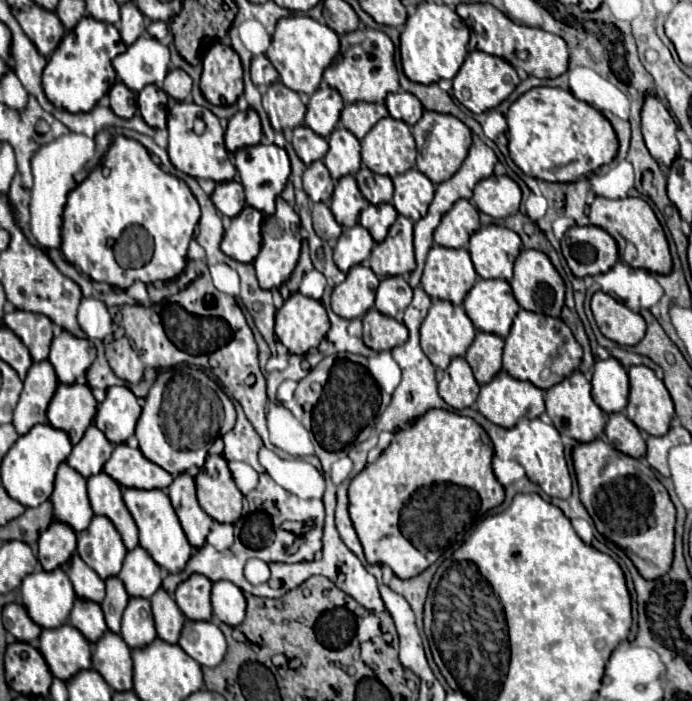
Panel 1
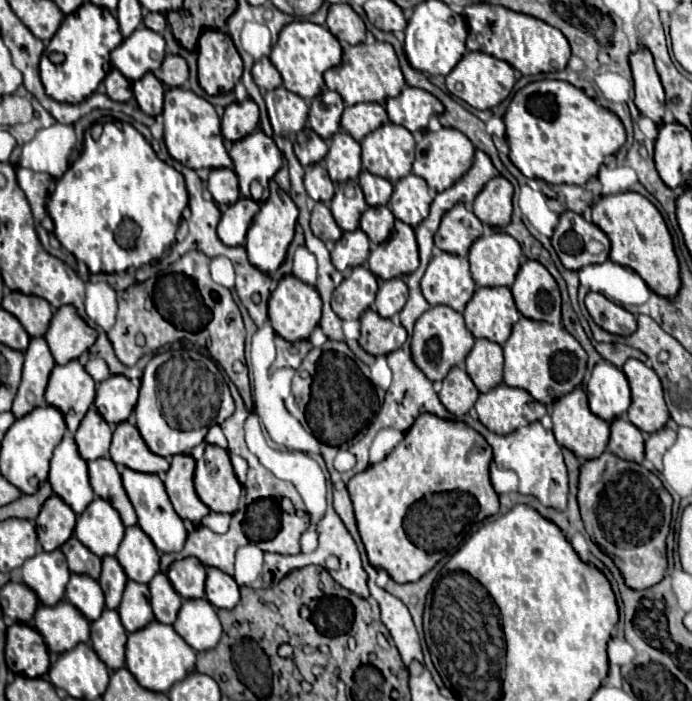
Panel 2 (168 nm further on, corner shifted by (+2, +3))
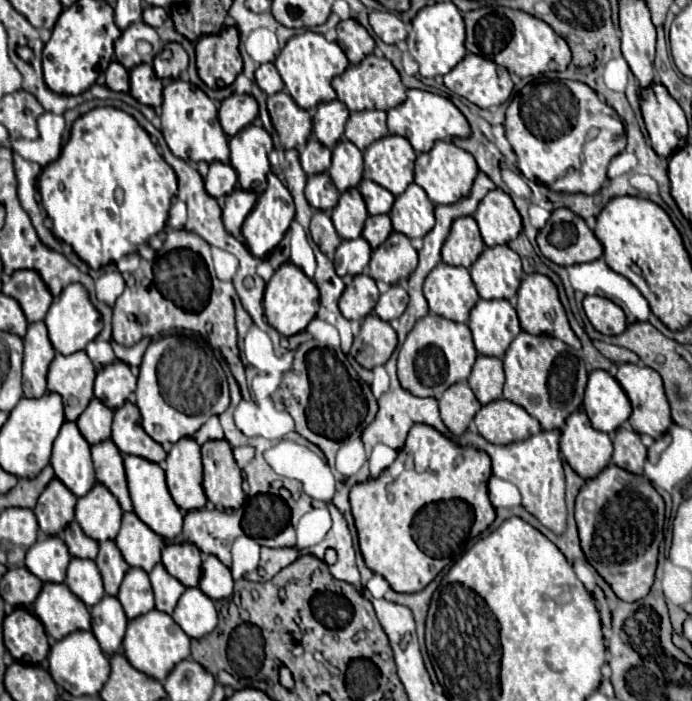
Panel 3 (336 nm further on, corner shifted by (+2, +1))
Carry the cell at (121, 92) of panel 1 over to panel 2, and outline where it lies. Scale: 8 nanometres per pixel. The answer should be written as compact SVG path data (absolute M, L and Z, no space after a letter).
M112 69L104 83L108 97L112 97L114 101L128 101L132 97L132 83L118 69Z

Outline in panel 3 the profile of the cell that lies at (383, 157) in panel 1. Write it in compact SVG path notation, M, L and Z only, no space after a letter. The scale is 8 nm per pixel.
M386 135L364 151L364 177L400 195L414 181L416 151L400 135Z

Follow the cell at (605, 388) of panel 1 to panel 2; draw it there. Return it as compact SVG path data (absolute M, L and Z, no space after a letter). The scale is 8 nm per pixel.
M608 361L598 363L586 383L590 411L612 423L622 417L630 407L630 387L626 375Z

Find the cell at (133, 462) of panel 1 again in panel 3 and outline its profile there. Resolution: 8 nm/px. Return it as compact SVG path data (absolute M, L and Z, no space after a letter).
M124 403L114 411L112 441L124 455L136 455L152 463L162 463L166 459L164 447L144 433L138 407L132 403Z

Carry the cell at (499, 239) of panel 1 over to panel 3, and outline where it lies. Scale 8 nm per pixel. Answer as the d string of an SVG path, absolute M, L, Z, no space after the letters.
M508 245L486 247L470 267L472 281L482 299L508 299L514 303L522 281L522 261Z

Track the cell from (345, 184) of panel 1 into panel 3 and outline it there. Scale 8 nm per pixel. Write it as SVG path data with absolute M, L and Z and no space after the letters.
M356 187L344 191L338 199L338 205L332 209L332 223L336 223L336 231L340 231L342 239L356 239L362 235L364 221L368 217L366 203Z

